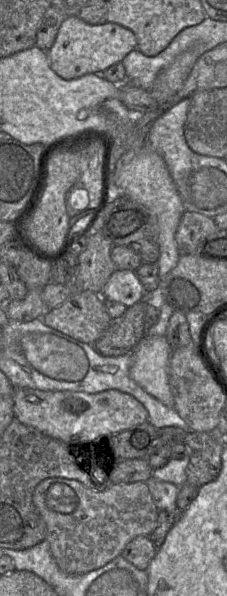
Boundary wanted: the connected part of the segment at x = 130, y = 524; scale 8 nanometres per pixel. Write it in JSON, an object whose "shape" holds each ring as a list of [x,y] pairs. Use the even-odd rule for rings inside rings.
{"shape":[[[48,478],[41,481],[34,489],[33,492],[33,503],[42,518],[46,523],[46,538],[50,544],[50,549],[52,555],[58,564],[59,568],[71,575],[83,575],[89,573],[93,570],[99,569],[109,562],[111,562],[116,557],[120,556],[127,546],[129,542],[131,542],[134,538],[140,535],[149,536],[156,527],[156,521],[158,516],[158,508],[156,507],[152,495],[149,491],[146,482],[134,482],[134,483],[126,483],[126,484],[111,484],[108,488],[103,491],[96,491],[84,486],[82,483],[72,479],[65,478]]]}

